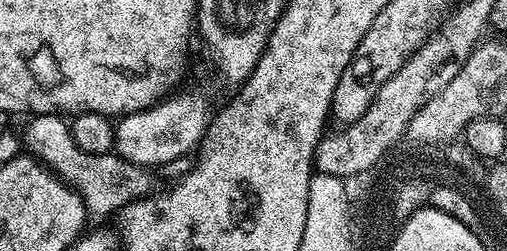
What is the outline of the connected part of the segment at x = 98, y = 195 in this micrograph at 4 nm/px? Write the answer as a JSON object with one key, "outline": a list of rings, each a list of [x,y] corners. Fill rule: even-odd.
{"outline":[[[42,113],[34,116],[30,121],[33,122],[26,127],[25,133],[23,132],[24,148],[45,168],[53,170],[66,185],[71,186],[81,196],[82,201],[88,199],[89,205],[85,208],[86,214],[106,213],[108,218],[112,218],[114,215],[120,214],[122,209],[126,209],[132,201],[142,201],[154,192],[153,177],[149,174],[152,172],[146,166],[131,163],[127,159],[117,156],[113,151],[99,155],[91,155],[87,151],[83,151],[75,143],[70,122],[64,116],[56,113]]]}

